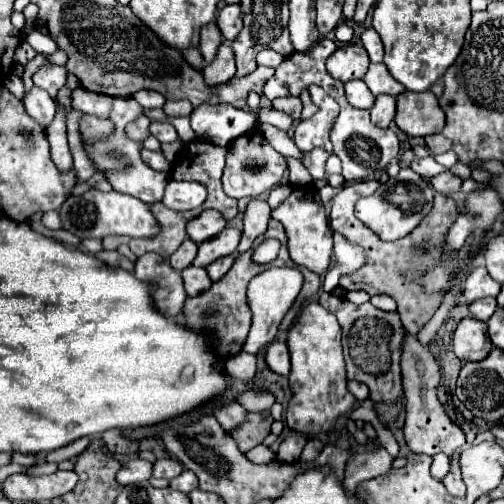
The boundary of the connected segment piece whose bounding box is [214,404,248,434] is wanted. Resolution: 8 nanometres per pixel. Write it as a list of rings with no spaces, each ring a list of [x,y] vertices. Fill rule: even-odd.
[[[228,404],[222,410],[218,410],[214,416],[222,424],[222,428],[230,434],[234,428],[238,428],[246,420],[246,410],[240,404]]]

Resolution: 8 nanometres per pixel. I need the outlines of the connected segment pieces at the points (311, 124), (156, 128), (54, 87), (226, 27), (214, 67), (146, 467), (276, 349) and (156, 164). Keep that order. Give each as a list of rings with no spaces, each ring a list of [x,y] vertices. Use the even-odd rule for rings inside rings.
[[[316,84],[308,86],[308,92],[310,92],[310,98],[312,98],[314,106],[318,108],[318,112],[312,118],[302,120],[296,126],[294,142],[302,152],[308,152],[312,148],[324,148],[328,154],[332,154],[332,144],[328,140],[328,132],[338,116],[338,102]]]
[[[152,122],[150,124],[150,132],[152,136],[156,136],[160,142],[176,142],[178,140],[178,134],[176,130],[170,126],[170,124],[160,124],[160,122]]]
[[[44,64],[34,76],[32,76],[34,84],[44,88],[52,98],[56,98],[58,90],[66,84],[66,68],[64,66],[56,66],[56,64]]]
[[[230,4],[230,6],[224,6],[220,12],[218,12],[218,18],[216,18],[216,24],[222,32],[222,36],[232,42],[240,30],[242,30],[242,12],[240,12],[240,6],[238,4]]]
[[[222,42],[220,50],[216,52],[216,58],[214,62],[210,62],[208,66],[204,66],[202,70],[202,76],[206,80],[208,86],[218,86],[218,84],[224,84],[228,82],[236,72],[236,66],[234,66],[234,54],[232,54],[232,48]]]
[[[136,458],[136,460],[126,462],[120,468],[120,472],[116,474],[116,480],[118,480],[118,484],[126,486],[126,484],[148,480],[150,476],[152,476],[152,464],[146,462],[146,460],[142,460],[142,458]]]
[[[274,340],[272,344],[268,344],[264,360],[266,360],[268,368],[274,374],[280,374],[280,376],[288,376],[290,374],[290,352],[288,352],[286,342]]]
[[[142,148],[142,150],[140,150],[140,156],[142,156],[142,160],[144,160],[152,170],[170,172],[170,162],[164,158],[162,152],[150,152],[150,150]]]

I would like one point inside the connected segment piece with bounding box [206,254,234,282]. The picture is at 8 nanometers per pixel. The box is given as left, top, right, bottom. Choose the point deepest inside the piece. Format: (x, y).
(216, 270)

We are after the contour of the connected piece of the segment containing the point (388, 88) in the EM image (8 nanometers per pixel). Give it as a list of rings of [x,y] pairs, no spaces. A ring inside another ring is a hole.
[[[382,62],[380,64],[370,64],[370,70],[366,72],[364,82],[374,96],[380,96],[380,94],[398,96],[400,92],[404,92],[404,86],[392,78],[386,64],[382,64]]]

